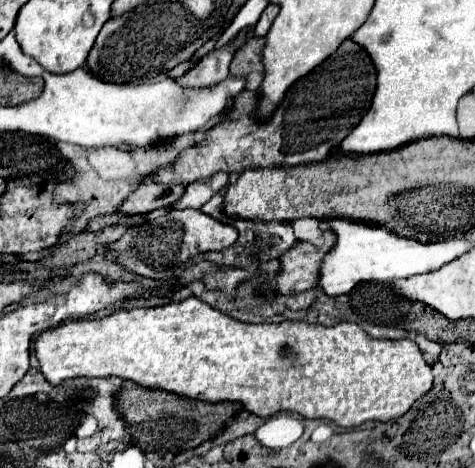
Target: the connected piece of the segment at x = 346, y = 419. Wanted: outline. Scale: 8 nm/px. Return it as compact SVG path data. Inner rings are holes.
M186 298L184 302L172 302L172 304L162 304L156 308L134 308L134 310L118 310L108 318L102 320L72 320L68 324L62 324L58 328L46 330L36 338L36 356L40 362L40 370L46 376L50 384L60 384L62 380L76 378L76 376L120 376L132 382L138 382L140 386L156 386L168 392L178 392L188 398L196 400L206 400L206 402L224 402L224 400L234 400L242 402L244 408L256 416L270 418L278 412L292 412L300 414L302 418L322 418L322 420L332 420L338 426L350 428L350 426L360 426L368 420L394 420L410 410L410 406L424 394L430 392L432 388L432 366L424 360L420 348L416 342L402 338L402 340L378 340L370 338L358 324L352 322L340 322L332 328L320 326L320 324L308 324L308 322L282 322L282 324L244 324L240 320L234 320L226 316L220 310L214 310L206 302L198 298Z

